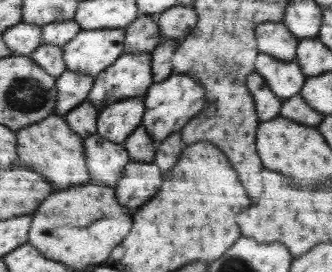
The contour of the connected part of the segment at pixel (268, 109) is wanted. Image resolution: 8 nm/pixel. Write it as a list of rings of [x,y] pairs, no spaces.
[[[256,71],[251,72],[246,78],[246,86],[254,97],[259,119],[265,122],[279,115],[283,100],[271,92],[263,76]]]

